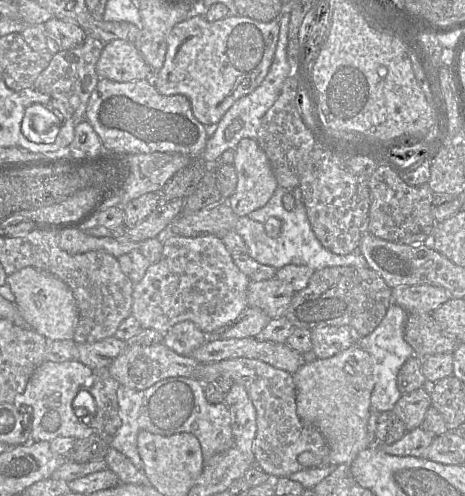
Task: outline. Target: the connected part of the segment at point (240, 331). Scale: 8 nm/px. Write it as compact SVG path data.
M247 307L237 319L216 331L209 339L217 337L248 338L255 337L269 323L269 316L258 307Z

